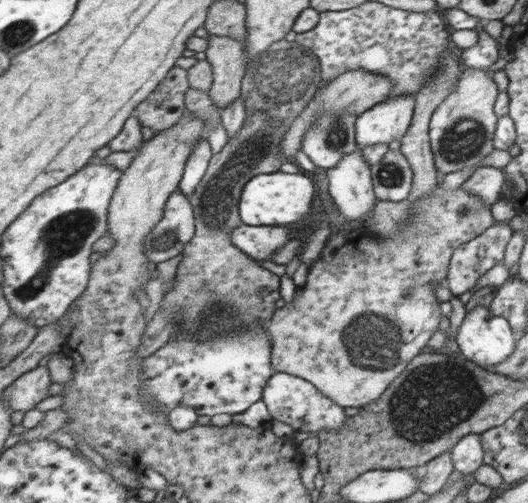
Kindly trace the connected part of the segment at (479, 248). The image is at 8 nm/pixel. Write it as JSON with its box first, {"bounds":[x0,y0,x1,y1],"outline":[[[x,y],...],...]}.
{"bounds":[444,222,512,296],"outline":[[[506,222],[495,224],[455,248],[444,280],[447,290],[458,296],[472,288],[479,276],[502,260],[512,231]]]}

